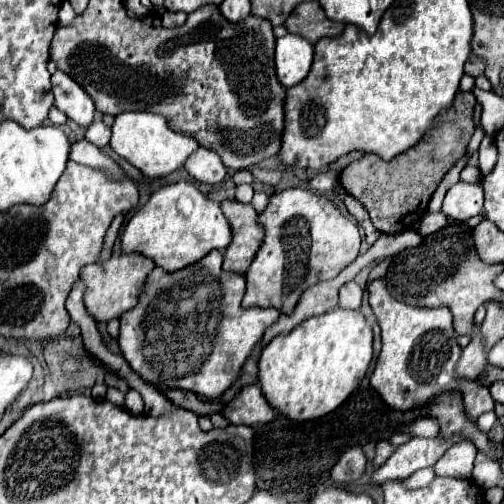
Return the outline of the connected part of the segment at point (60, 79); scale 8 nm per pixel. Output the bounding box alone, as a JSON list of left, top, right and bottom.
[51,70,95,126]

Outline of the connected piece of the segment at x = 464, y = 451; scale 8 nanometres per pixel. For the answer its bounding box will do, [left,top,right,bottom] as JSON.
[433,440,477,478]

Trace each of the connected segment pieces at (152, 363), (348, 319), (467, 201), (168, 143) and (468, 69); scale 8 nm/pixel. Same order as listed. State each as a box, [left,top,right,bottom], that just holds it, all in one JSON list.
[[119,250,281,400],[259,306,373,422],[443,182,483,220],[111,112,199,178],[465,56,485,78]]

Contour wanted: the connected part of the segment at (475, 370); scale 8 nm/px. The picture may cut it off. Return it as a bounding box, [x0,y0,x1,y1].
[455,336,487,380]

